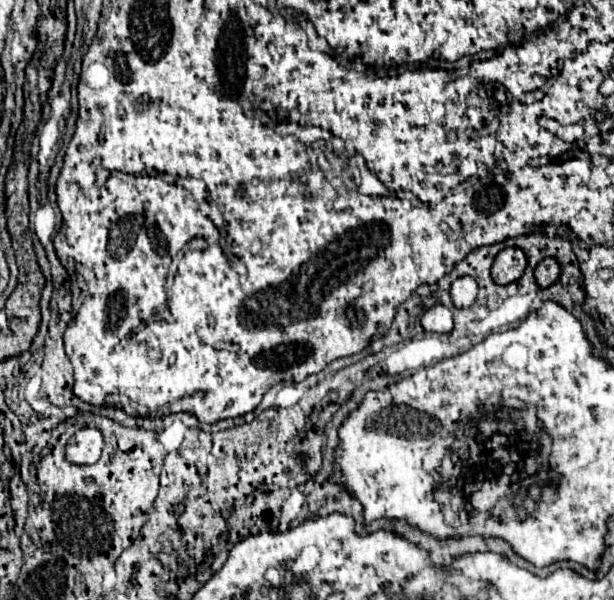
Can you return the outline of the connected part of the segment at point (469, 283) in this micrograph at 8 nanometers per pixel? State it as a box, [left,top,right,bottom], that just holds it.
[451,275,477,307]

